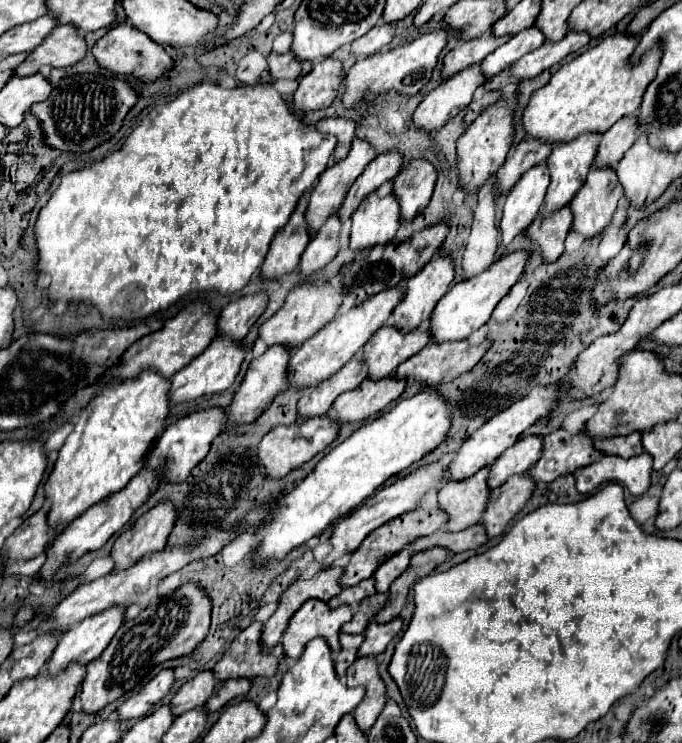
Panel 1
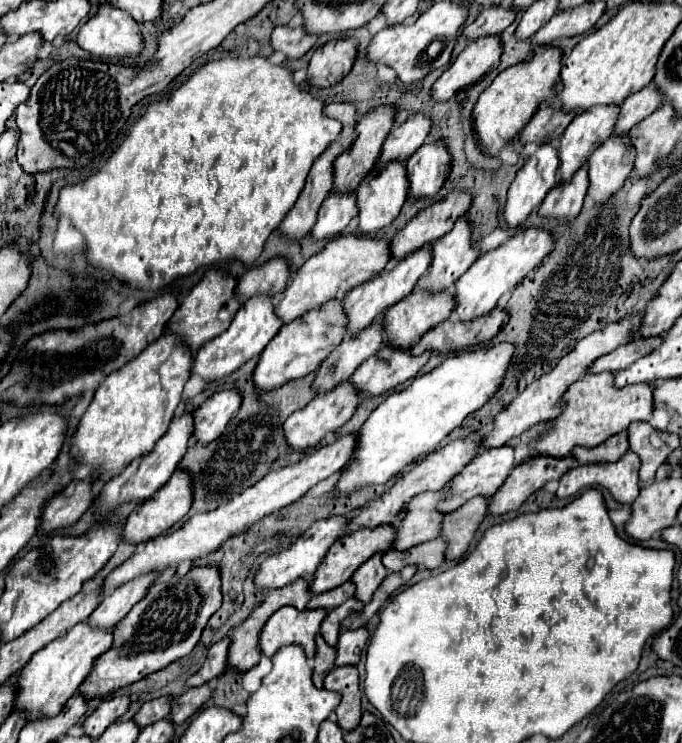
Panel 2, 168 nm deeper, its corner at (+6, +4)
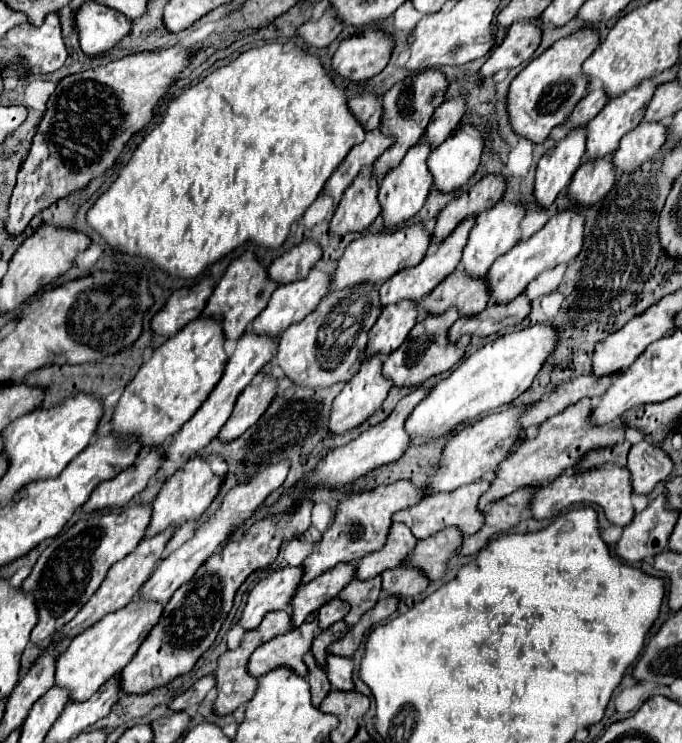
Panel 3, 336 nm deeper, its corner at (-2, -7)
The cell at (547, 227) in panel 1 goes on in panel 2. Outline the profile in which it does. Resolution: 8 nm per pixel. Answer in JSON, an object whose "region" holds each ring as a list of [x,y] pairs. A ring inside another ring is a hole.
{"region":[[[583,166],[581,170],[575,172],[575,176],[571,178],[569,184],[559,184],[549,190],[549,194],[545,196],[537,214],[545,216],[545,218],[565,220],[565,222],[573,220],[573,216],[577,216],[581,212],[587,184],[589,184],[587,166]]]}

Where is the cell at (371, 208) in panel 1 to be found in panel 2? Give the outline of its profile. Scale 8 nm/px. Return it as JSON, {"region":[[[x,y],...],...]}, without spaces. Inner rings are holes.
{"region":[[[401,162],[387,164],[385,168],[381,168],[377,172],[373,170],[371,174],[367,174],[365,180],[361,180],[359,188],[355,190],[355,200],[357,200],[357,210],[359,210],[357,212],[359,232],[371,234],[371,232],[377,232],[377,230],[389,226],[399,216],[399,210],[407,200],[407,188],[409,188],[409,182],[407,182],[407,174],[405,174],[405,166]]]}

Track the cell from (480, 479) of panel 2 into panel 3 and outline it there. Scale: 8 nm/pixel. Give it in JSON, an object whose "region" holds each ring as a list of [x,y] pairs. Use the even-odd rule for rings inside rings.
{"region":[[[477,481],[477,483],[469,483],[465,487],[459,487],[451,493],[429,495],[429,497],[421,499],[417,505],[393,515],[393,521],[405,523],[413,531],[415,539],[419,539],[419,541],[435,535],[437,531],[441,531],[445,527],[457,527],[463,537],[469,537],[483,525],[483,513],[477,511],[477,501],[487,491],[487,487],[489,487],[489,481]]]}

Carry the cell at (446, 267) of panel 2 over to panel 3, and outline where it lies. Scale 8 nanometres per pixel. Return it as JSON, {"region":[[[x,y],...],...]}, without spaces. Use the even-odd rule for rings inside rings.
{"region":[[[501,199],[489,211],[483,211],[481,215],[477,215],[477,223],[475,223],[475,227],[469,235],[467,247],[463,251],[461,265],[473,277],[485,275],[489,271],[489,267],[495,263],[497,257],[501,257],[511,247],[515,247],[517,241],[521,241],[521,221],[523,221],[523,217],[525,217],[525,205],[517,203],[517,201],[509,201],[509,199]]]}

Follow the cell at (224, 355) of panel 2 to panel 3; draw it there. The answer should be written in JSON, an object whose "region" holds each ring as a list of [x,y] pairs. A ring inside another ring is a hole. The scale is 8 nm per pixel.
{"region":[[[313,267],[303,281],[279,285],[273,291],[273,295],[271,295],[269,305],[265,307],[265,311],[253,321],[251,329],[253,331],[259,331],[259,333],[269,333],[269,335],[281,335],[291,323],[301,321],[305,315],[309,315],[319,305],[319,301],[323,299],[323,295],[329,289],[329,279],[331,279],[331,273],[329,271],[321,271],[321,269]]]}

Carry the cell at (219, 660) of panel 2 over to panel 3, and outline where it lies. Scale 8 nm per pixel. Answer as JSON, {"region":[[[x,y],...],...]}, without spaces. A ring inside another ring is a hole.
{"region":[[[207,675],[199,681],[195,681],[187,691],[183,691],[181,695],[177,695],[171,703],[169,703],[169,709],[171,711],[185,711],[187,707],[191,705],[197,705],[205,699],[205,695],[215,687],[215,679],[213,675]]]}

